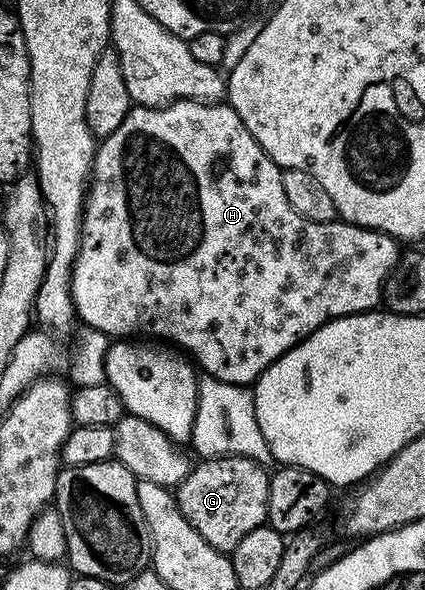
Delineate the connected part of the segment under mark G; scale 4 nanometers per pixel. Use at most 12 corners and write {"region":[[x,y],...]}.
{"region":[[208,457],[174,494],[181,515],[230,555],[267,521],[268,470]]}

